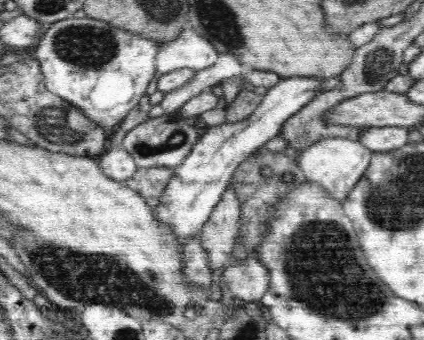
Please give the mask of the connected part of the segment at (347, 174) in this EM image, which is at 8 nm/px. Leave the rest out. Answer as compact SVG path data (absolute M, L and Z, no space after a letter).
M342 137L323 138L302 150L299 167L308 181L318 183L333 198L340 202L347 198L355 184L364 180L364 173L371 163L373 152L360 141Z

